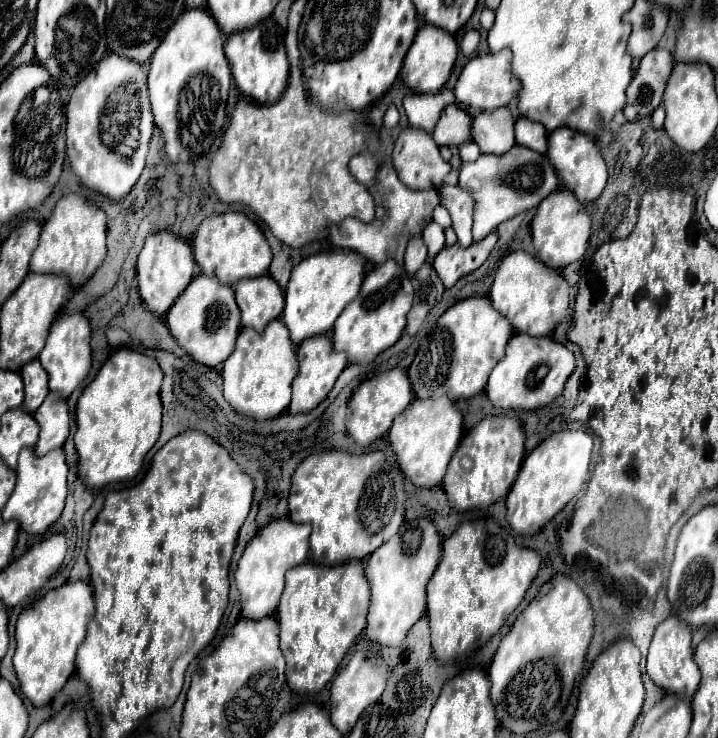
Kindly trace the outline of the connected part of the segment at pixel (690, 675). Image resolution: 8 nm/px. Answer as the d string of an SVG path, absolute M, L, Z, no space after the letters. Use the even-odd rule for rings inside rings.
M676 615L668 617L656 627L654 639L650 643L648 651L648 661L646 661L646 671L650 679L662 687L666 693L672 695L684 695L692 699L692 695L698 691L700 685L700 669L694 661L694 649L692 649L692 629L676 619Z

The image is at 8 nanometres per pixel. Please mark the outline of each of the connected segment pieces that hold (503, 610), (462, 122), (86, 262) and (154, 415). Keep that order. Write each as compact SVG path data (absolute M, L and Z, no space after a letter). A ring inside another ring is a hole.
M496 521L462 523L442 545L442 559L428 583L428 619L432 653L446 663L456 653L486 643L500 631L508 615L522 603L540 569L540 555L516 545L512 535Z
M446 105L434 127L434 141L438 145L458 147L460 143L472 139L470 121L472 119L464 109L460 109L456 105Z
M70 193L62 197L42 227L40 245L32 255L32 273L66 275L74 289L82 289L106 257L106 213L88 203L82 195Z
M118 349L110 355L110 359L102 365L94 381L84 389L76 407L76 425L78 431L74 435L76 451L78 451L78 477L88 489L100 489L118 479L134 479L140 471L146 453L154 447L160 437L160 421L162 421L162 401L160 401L160 385L162 371L156 359L142 355L130 349Z

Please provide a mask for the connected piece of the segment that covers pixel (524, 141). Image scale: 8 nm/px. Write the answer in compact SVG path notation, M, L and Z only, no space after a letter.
M520 117L516 121L516 143L524 145L524 147L530 147L532 151L546 153L548 133L546 133L546 129L544 129L542 123Z

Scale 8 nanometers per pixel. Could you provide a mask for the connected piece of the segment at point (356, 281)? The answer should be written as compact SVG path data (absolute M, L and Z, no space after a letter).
M332 249L310 255L294 265L286 287L286 327L294 345L300 345L312 335L324 335L332 329L340 311L356 299L364 279L364 259L352 251Z

